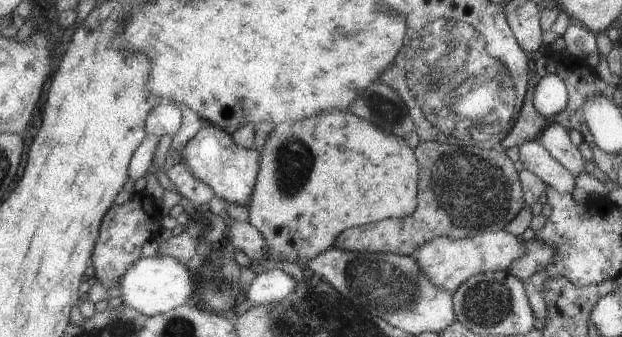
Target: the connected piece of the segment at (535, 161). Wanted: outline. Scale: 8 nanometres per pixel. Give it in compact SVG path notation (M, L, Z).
M537 140L523 143L518 148L518 163L521 168L535 174L539 180L558 193L571 195L571 191L575 188L574 176L561 166Z

